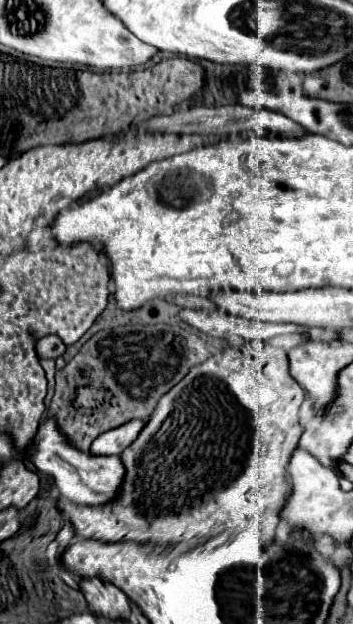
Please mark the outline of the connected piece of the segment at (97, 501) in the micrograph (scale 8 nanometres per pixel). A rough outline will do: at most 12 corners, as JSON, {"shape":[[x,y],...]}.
{"shape":[[41,422],[29,452],[61,498],[109,504],[125,480],[119,456],[77,452]]}

